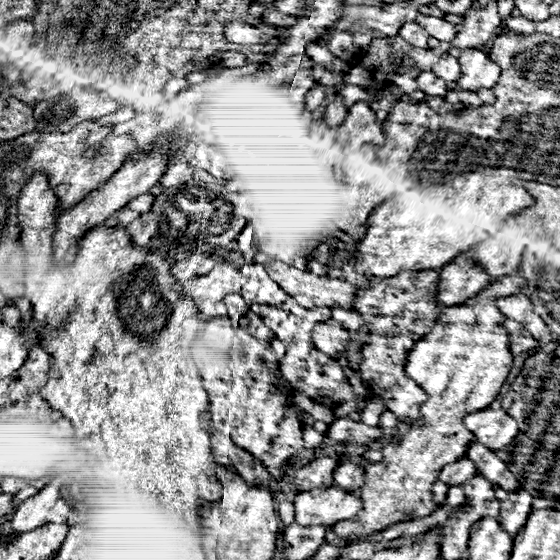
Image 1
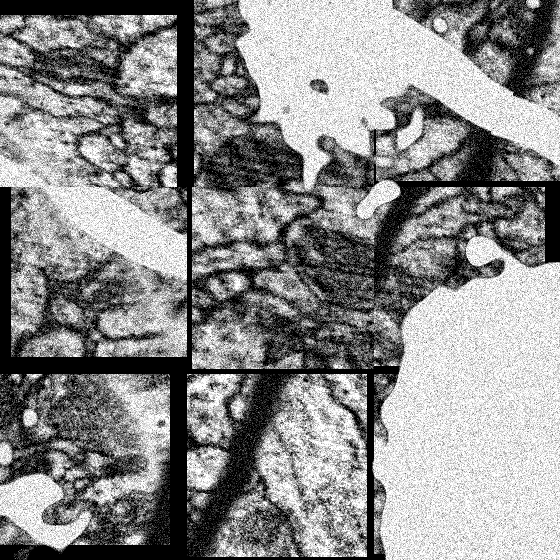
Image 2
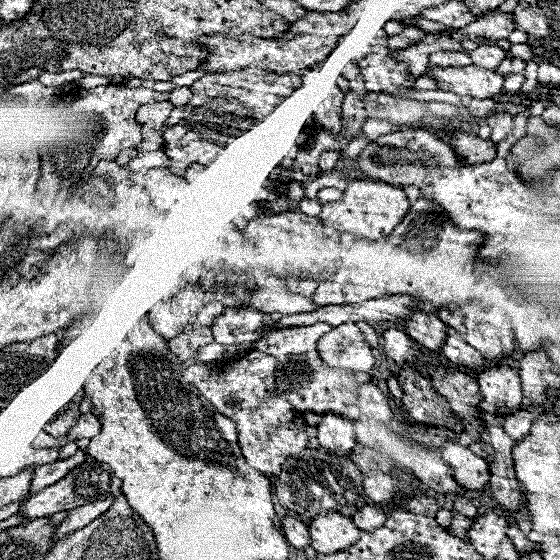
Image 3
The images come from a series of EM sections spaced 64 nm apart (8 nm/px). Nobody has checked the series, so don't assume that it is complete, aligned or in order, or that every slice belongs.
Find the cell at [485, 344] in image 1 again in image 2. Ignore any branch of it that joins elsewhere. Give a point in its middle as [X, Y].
[224, 359]

